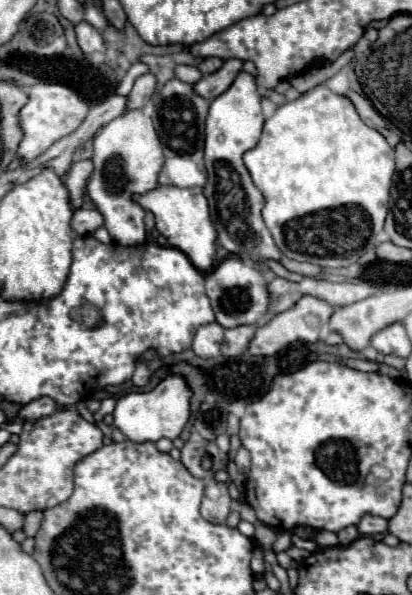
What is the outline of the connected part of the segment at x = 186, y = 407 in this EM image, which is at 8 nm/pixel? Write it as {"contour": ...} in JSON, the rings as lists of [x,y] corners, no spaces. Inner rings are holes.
{"contour":[[[169,374],[151,392],[129,392],[121,396],[113,410],[113,424],[133,442],[157,442],[159,438],[175,440],[191,416],[191,396],[193,392],[187,380],[181,374]]]}

